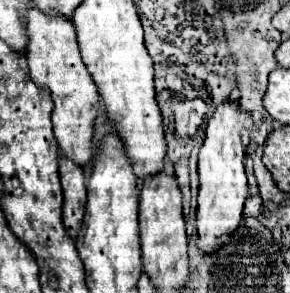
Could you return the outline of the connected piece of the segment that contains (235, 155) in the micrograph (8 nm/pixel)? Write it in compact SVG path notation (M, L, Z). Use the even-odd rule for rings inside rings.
M224 100L216 106L214 116L206 126L206 138L198 154L198 246L200 250L212 250L216 244L226 244L232 230L238 228L242 218L244 200L248 196L248 182L244 174L244 154L246 154L246 134L254 128L252 116L240 108L238 102Z

